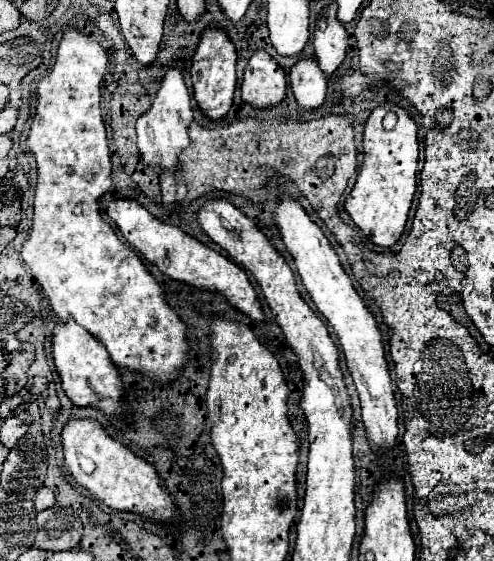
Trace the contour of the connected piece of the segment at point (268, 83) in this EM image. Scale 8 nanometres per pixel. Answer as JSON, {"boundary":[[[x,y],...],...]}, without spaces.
{"boundary":[[[257,49],[249,59],[241,83],[243,101],[257,107],[277,105],[285,99],[287,77],[285,71],[265,49]]]}

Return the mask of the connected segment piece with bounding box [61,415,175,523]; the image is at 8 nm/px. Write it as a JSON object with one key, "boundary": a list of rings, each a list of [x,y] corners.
{"boundary":[[[71,415],[61,431],[61,447],[67,469],[75,483],[101,499],[107,507],[119,511],[133,511],[163,523],[171,523],[175,519],[171,513],[173,499],[169,499],[169,493],[157,477],[157,471],[153,471],[153,465],[133,455],[119,441],[113,441],[97,423],[97,419]]]}

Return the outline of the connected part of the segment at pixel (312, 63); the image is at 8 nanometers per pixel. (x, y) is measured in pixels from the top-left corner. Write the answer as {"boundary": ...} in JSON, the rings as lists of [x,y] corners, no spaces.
{"boundary":[[[315,57],[297,61],[289,71],[289,79],[301,109],[315,109],[323,103],[327,93],[327,75],[321,71]]]}

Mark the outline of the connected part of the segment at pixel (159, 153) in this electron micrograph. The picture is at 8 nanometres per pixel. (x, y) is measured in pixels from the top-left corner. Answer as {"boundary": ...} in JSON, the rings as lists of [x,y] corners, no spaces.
{"boundary":[[[167,65],[165,67],[165,75],[161,79],[161,87],[157,91],[157,95],[153,97],[153,105],[149,111],[145,111],[139,119],[137,119],[137,145],[139,151],[143,155],[143,159],[147,161],[147,165],[159,169],[169,169],[175,171],[179,167],[179,153],[187,147],[189,135],[187,135],[187,127],[191,123],[193,115],[191,115],[191,97],[187,91],[187,85],[183,81],[181,71],[175,65]]]}

